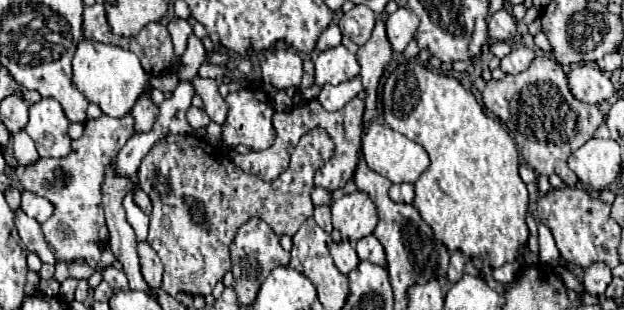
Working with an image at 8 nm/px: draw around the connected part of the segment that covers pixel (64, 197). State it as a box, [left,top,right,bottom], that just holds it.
[17,113,133,267]

